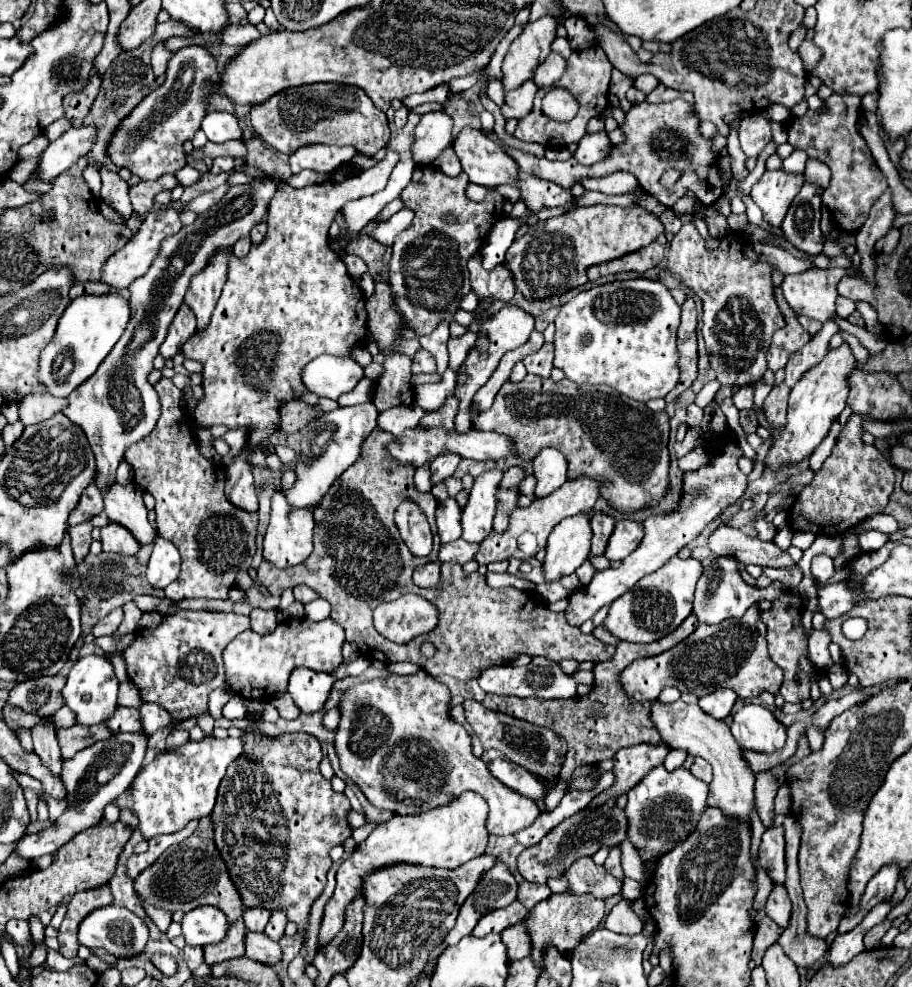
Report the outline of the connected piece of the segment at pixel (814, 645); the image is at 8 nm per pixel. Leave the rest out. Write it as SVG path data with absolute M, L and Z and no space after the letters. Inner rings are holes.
M812 629L812 635L808 639L808 659L820 671L826 671L826 669L830 669L834 665L834 661L830 657L830 651L828 651L828 645L830 645L828 631L826 629L822 629L822 631Z

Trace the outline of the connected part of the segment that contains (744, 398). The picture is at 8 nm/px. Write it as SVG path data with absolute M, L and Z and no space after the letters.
M748 385L750 389L742 389L742 387L735 390L732 396L732 402L739 410L751 409L754 399L754 387Z

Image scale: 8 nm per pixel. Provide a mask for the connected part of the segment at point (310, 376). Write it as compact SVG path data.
M320 355L304 369L304 385L320 397L338 399L350 393L364 377L364 369L350 357Z

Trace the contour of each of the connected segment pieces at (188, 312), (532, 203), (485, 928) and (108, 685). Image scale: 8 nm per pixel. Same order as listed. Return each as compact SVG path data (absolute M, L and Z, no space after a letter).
M182 303L180 309L176 311L170 327L168 327L168 335L160 347L160 353L164 359L170 359L178 353L178 349L184 345L184 341L196 331L196 315L192 313L192 309Z
M520 173L520 191L522 191L526 205L534 213L548 209L548 207L564 207L566 211L572 211L578 207L574 203L576 197L570 191L564 191L556 183L538 179L528 173Z
M514 901L510 903L508 907L502 907L502 909L494 909L492 913L486 913L476 929L472 931L474 937L486 937L488 933L502 933L506 927L518 923L520 919L524 919L528 915L528 909L520 903L520 901Z
M100 655L80 657L68 673L66 685L62 689L62 697L64 697L64 703L70 707L70 711L76 715L78 725L90 727L90 725L106 723L118 707L118 703L116 703L118 679L114 675L112 663L106 657L100 657Z

